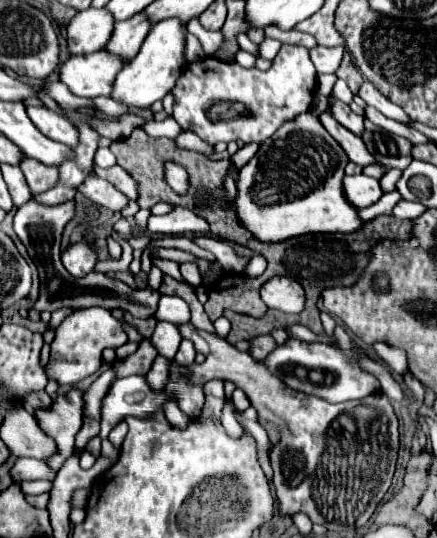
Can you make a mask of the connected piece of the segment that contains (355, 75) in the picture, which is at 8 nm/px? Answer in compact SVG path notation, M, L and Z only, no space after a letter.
M348 50L344 52L342 64L340 64L340 68L336 70L336 76L338 76L338 78L344 78L344 80L350 84L350 90L352 90L352 92L356 92L356 90L360 88L360 84L364 82L362 74L360 74L360 72L358 72L358 68L354 66L352 56L350 56L350 52L348 52Z

